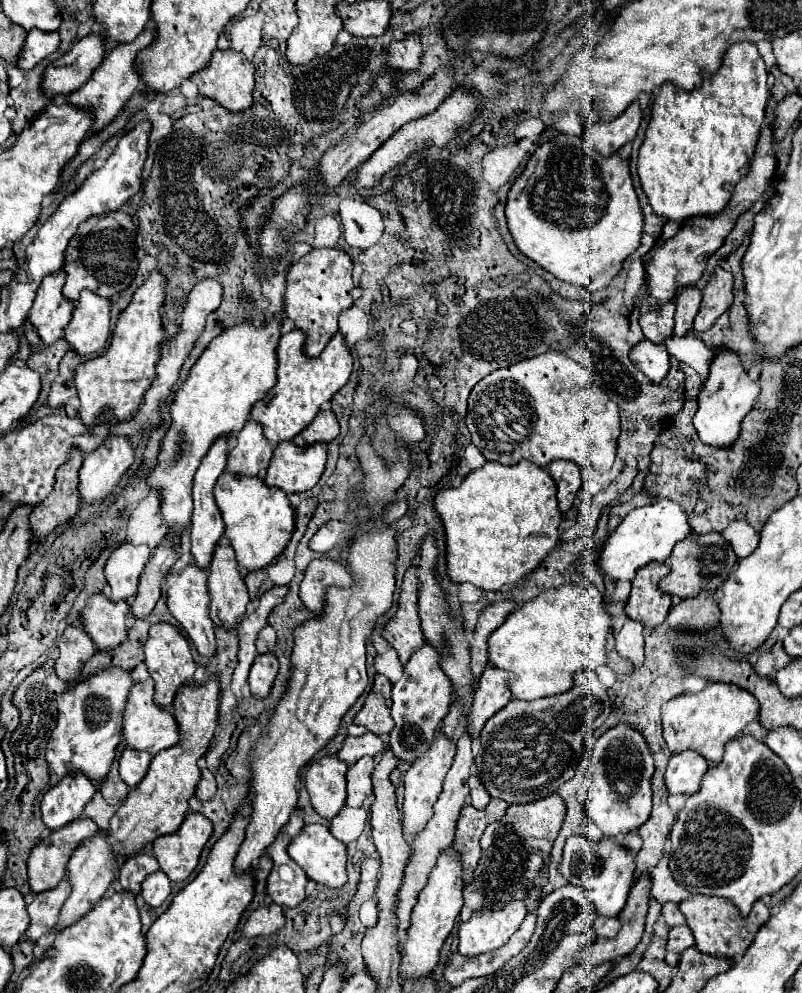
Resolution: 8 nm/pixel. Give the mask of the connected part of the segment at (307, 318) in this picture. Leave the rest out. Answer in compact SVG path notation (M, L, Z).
M314 248L302 260L294 262L286 272L286 292L284 292L284 314L306 334L304 354L310 358L320 356L326 342L338 332L338 316L348 310L352 300L352 260L346 252L338 248Z

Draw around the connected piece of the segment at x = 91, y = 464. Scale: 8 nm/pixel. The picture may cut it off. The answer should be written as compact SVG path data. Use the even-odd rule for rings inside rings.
M108 436L104 444L100 444L92 454L84 456L84 464L80 468L80 496L84 502L100 502L124 472L134 462L132 442L128 438L112 438Z

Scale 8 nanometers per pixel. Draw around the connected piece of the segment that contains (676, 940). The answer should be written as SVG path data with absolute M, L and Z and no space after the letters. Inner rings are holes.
M674 926L674 928L670 930L666 950L668 950L668 952L682 954L688 946L694 946L694 936L692 936L692 930L690 930L688 926Z

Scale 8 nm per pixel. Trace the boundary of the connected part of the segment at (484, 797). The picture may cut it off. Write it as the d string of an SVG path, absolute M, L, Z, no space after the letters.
M472 774L472 776L468 778L468 786L470 786L470 804L476 806L478 810L482 810L482 808L490 802L488 790L482 786L482 782L478 780L476 774Z

